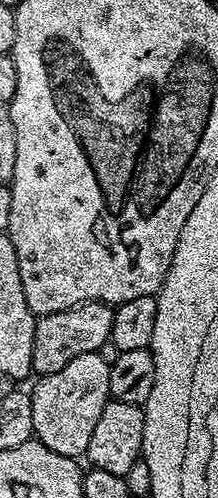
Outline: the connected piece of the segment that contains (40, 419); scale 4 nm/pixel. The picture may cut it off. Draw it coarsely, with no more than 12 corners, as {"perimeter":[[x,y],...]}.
{"perimeter":[[77,354],[30,389],[34,439],[82,457],[111,366]]}

